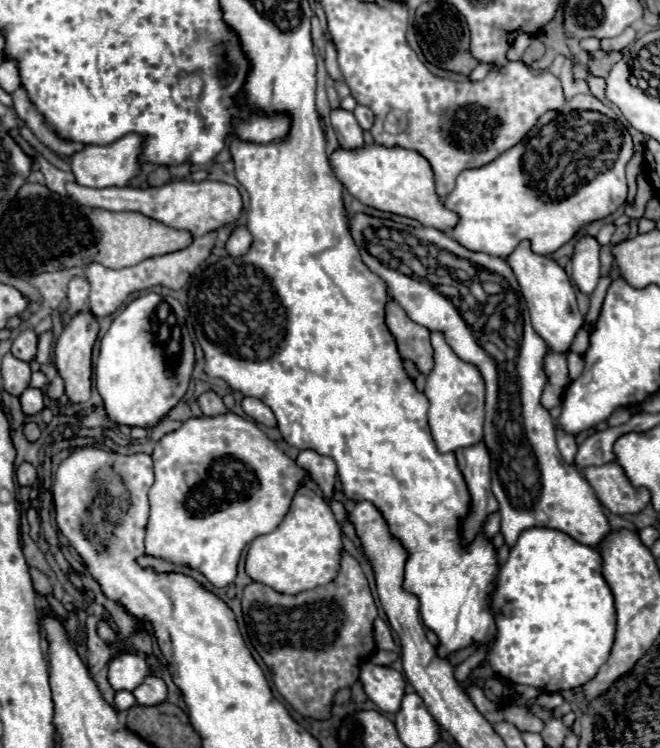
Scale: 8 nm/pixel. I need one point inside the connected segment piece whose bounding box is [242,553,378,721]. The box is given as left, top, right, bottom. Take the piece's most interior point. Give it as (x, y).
(313, 642)

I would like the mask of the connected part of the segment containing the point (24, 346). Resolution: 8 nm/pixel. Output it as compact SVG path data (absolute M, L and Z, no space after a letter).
M30 327L20 329L20 333L12 341L12 355L22 361L32 361L36 357L36 343L38 343L38 337L34 329Z

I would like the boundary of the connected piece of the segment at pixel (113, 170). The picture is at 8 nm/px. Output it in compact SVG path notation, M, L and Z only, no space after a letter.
M130 133L106 147L86 145L82 151L74 153L72 173L76 177L76 183L84 187L124 187L132 177L138 175L138 155L140 155L140 137Z

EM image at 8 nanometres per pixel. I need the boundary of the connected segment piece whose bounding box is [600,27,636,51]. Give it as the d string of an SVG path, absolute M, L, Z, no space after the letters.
M628 27L628 29L624 29L618 37L602 39L602 41L600 41L600 49L602 49L602 51L622 51L622 49L626 49L634 39L636 39L636 31L634 31L632 27Z

